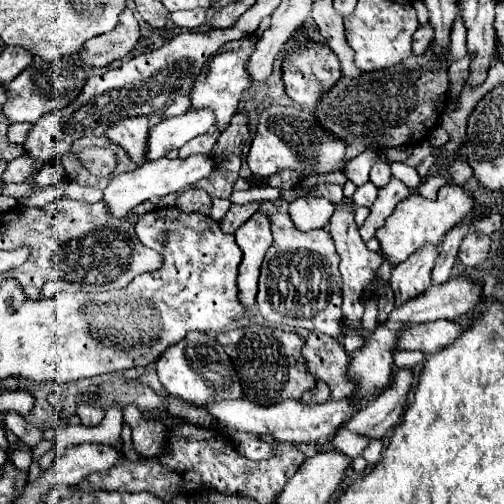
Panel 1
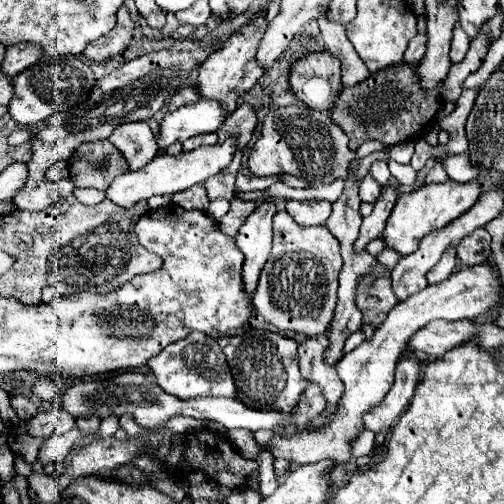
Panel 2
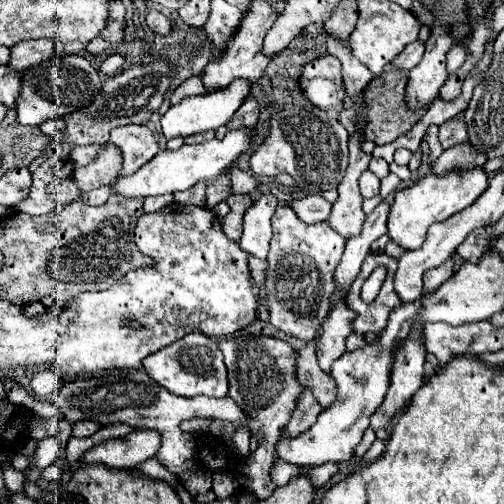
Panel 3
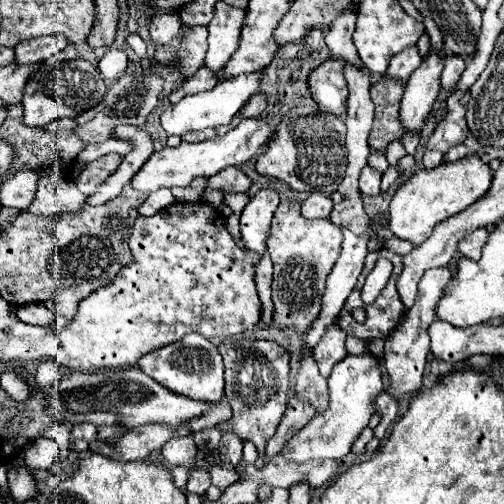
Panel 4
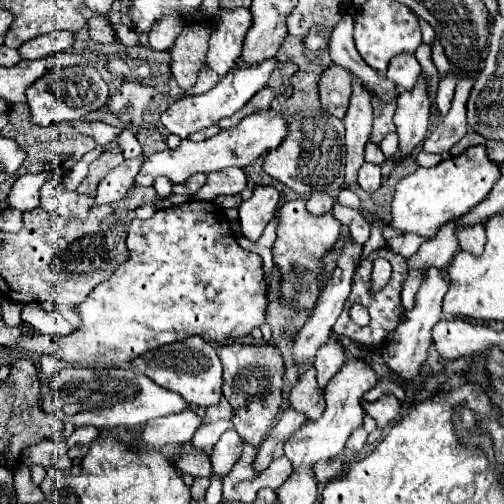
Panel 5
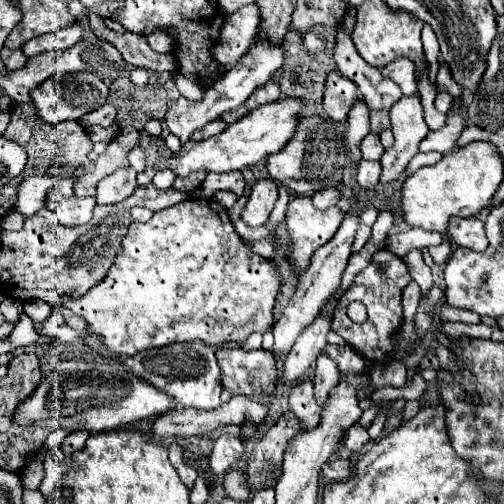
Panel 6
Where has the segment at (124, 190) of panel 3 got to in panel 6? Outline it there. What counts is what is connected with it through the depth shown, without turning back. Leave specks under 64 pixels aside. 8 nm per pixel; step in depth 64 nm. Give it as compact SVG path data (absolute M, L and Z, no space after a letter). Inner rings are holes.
M284 98L284 100L276 100L272 104L264 104L256 110L252 110L250 114L246 114L244 118L240 118L238 122L230 124L218 136L200 140L200 142L188 140L174 158L160 160L154 164L154 168L146 168L144 172L150 176L150 182L152 182L152 176L164 168L174 170L176 176L186 176L200 168L214 170L214 172L230 172L230 170L240 170L244 166L252 166L252 164L260 162L262 158L268 158L270 154L280 152L280 148L284 148L284 144L288 144L288 140L292 140L304 106L306 104L296 98Z

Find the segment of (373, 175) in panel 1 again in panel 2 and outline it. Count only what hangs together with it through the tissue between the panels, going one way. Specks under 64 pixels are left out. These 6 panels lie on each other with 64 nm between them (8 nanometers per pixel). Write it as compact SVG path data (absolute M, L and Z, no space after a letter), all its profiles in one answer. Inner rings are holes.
M380 160L372 162L372 166L370 166L370 174L376 178L376 182L378 182L380 186L384 186L384 184L388 182L388 178L390 178L388 164L386 164L386 162L380 162Z

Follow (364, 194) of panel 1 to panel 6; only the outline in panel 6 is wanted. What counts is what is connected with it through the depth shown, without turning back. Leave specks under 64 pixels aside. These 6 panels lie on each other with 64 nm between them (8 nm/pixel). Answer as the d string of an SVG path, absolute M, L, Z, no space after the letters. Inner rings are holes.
M360 160L358 164L358 184L362 188L376 188L380 178L380 162L378 160Z

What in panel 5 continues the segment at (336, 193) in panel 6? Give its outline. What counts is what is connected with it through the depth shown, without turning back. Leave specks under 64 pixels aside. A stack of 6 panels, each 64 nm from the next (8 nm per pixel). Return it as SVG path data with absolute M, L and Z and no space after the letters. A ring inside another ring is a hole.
M314 192L310 198L308 198L308 210L312 214L324 214L328 210L332 210L336 204L336 200L328 194L328 192Z

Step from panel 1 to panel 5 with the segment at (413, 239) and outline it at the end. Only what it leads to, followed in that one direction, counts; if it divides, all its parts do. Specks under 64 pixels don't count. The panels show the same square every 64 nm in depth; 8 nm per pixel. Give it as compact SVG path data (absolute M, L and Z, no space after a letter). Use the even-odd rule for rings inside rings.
M482 144L470 146L468 150L464 150L458 156L450 156L450 158L442 160L438 166L418 168L416 172L404 176L396 184L396 194L394 194L394 202L392 202L392 226L402 230L402 232L414 232L414 234L420 234L420 236L426 236L426 238L436 236L438 228L452 222L454 218L462 218L476 204L480 204L488 196L488 192L492 192L496 180L500 180L498 170L500 170L500 166L494 160L488 158L488 150Z

